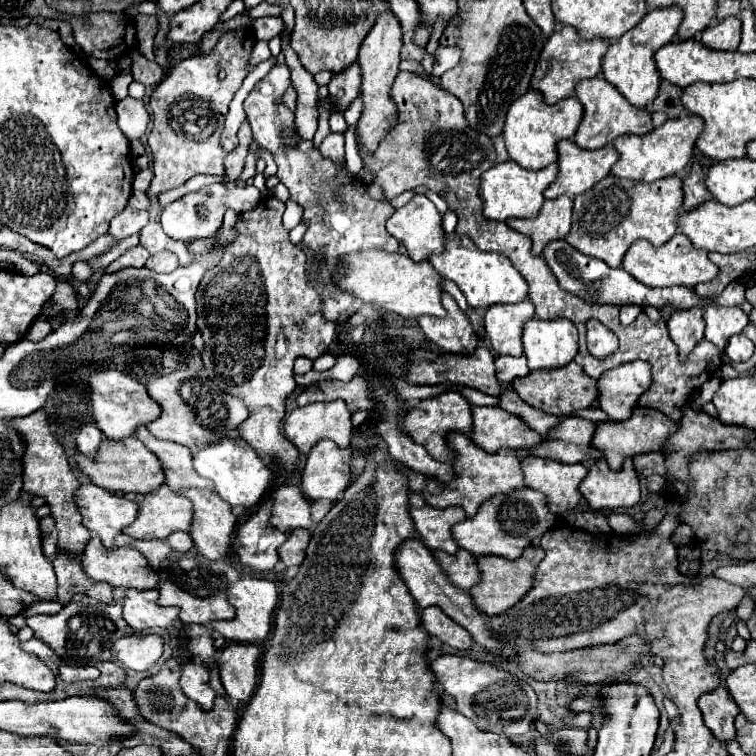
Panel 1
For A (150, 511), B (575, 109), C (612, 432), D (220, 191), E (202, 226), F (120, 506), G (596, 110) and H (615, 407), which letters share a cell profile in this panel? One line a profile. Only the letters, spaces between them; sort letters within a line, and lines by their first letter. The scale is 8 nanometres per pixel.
A
B
C
D E
F
G
H

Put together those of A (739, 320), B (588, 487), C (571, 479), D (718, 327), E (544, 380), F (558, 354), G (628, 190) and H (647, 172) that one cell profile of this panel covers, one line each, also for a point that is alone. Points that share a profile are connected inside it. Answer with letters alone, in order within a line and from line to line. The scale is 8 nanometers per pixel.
A D
B
C
E
F
G
H

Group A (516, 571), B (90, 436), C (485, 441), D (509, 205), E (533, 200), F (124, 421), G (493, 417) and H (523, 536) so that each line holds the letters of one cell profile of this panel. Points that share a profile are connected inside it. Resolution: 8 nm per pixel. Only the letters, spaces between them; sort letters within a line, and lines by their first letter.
A
B
C G
D E
F
H

